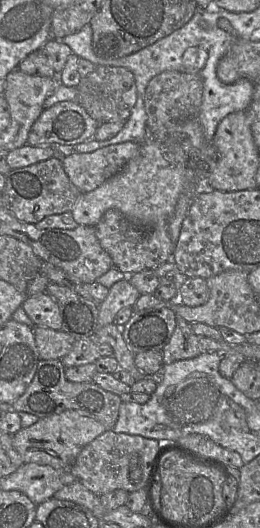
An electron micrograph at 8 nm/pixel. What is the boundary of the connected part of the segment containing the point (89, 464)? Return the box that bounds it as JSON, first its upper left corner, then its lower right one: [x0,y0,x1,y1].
[68,430,166,495]

